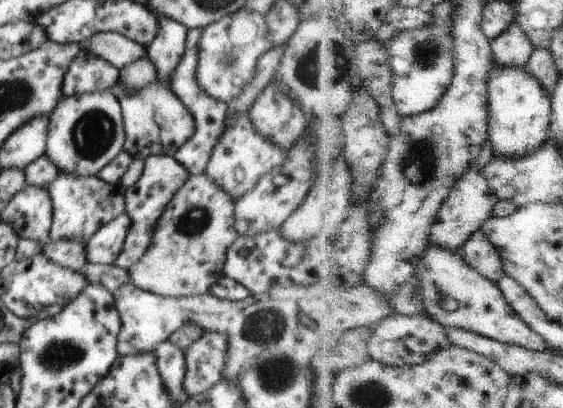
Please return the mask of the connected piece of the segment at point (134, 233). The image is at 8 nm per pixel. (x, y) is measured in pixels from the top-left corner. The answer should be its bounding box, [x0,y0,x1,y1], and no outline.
[115,155,190,269]

